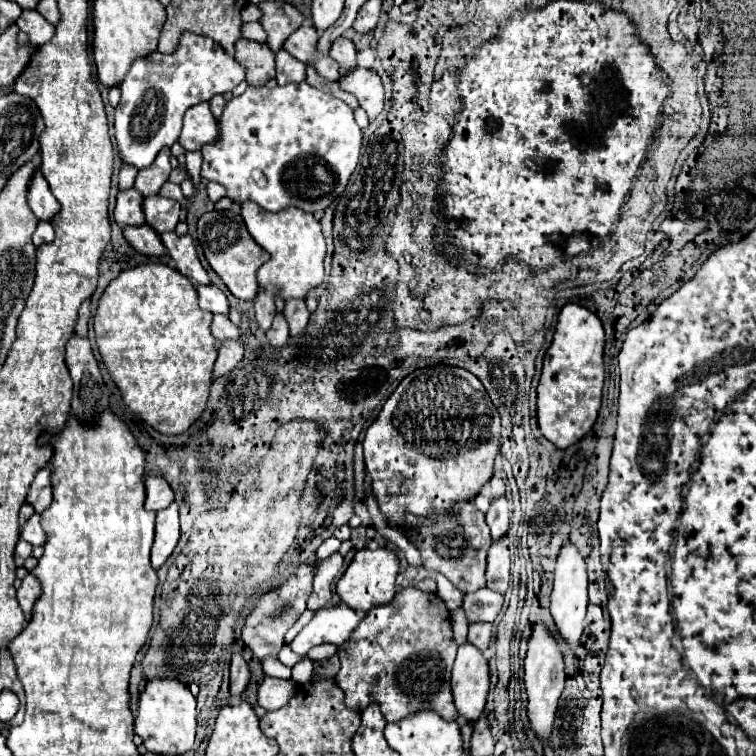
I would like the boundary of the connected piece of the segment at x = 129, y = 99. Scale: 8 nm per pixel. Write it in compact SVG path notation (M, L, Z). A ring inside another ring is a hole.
M184 32L174 54L154 52L148 60L136 60L122 82L122 100L114 114L114 132L120 158L136 170L148 168L162 148L170 148L182 130L182 116L190 106L210 102L216 94L232 92L244 80L244 68L210 40Z

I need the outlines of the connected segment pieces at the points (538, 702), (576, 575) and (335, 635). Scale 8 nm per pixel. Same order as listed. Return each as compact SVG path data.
M536 624L532 628L524 666L526 666L524 684L528 690L528 718L530 718L530 724L532 724L532 730L536 732L536 736L546 740L552 732L552 722L554 722L560 694L564 690L566 672L564 672L564 654L560 652L556 638L544 624Z
M566 540L560 548L556 572L554 572L554 592L552 592L552 604L550 612L554 616L554 622L562 634L562 640L566 640L572 648L580 646L580 636L584 630L584 616L588 608L588 572L586 572L586 560L578 552L578 548Z
M336 604L330 608L322 608L314 614L314 618L300 630L300 634L290 644L292 652L298 656L308 654L310 648L318 644L334 644L340 646L348 640L350 632L360 624L360 616L356 610L346 604Z

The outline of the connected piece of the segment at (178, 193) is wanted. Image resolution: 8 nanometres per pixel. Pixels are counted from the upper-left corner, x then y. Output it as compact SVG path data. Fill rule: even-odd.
M172 182L164 184L164 188L162 188L162 190L158 192L158 194L166 196L166 198L172 198L172 200L178 200L178 202L182 202L182 200L184 200L184 196L182 196L182 190L180 190L180 186L178 186L178 184L172 184Z

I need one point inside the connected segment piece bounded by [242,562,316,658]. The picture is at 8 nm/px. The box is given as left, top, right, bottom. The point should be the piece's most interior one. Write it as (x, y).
(276, 611)

